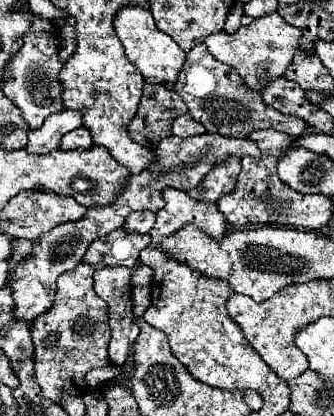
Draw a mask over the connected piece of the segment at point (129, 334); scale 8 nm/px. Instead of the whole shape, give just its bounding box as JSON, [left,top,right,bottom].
[94,267,140,365]

